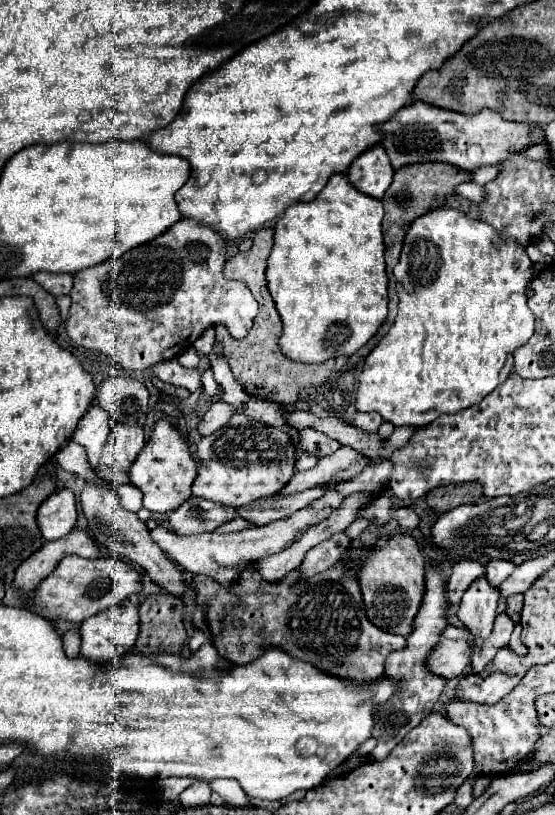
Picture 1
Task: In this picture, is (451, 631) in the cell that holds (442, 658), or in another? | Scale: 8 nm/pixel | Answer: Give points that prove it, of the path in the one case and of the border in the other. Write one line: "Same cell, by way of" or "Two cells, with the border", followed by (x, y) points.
Two cells, with the border (443, 638), (449, 638), (453, 640), (464, 640), (471, 647), (471, 649)

